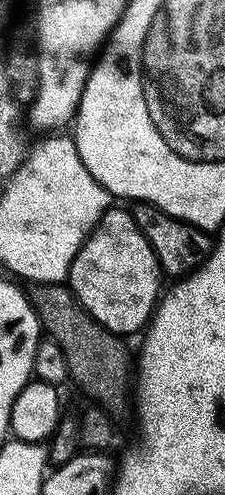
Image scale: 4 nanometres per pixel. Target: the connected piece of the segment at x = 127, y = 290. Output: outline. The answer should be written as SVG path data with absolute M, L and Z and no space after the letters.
M127 208L108 210L107 215L95 225L94 232L87 237L86 244L73 260L69 279L71 290L77 296L79 303L89 312L89 316L93 316L93 320L97 320L97 324L101 324L109 332L120 336L142 335L146 331L164 293L163 282L165 283L165 275L163 269L159 267L157 256L149 240L145 240L145 232L137 228L137 220Z

